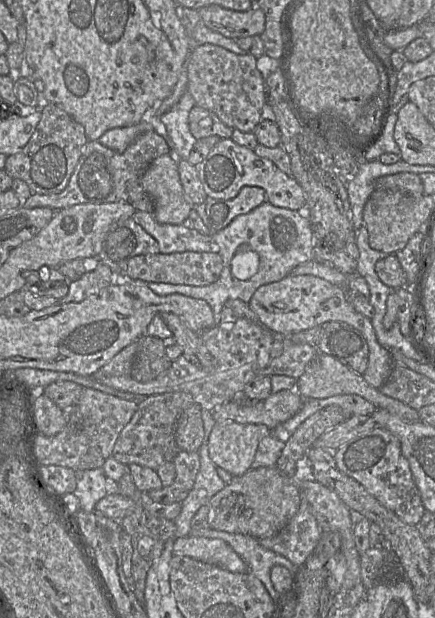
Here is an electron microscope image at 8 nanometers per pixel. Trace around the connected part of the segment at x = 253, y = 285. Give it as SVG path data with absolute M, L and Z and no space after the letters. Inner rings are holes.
M268 201L247 214L237 216L211 237L211 252L219 253L223 261L217 281L206 286L147 282L147 287L160 296L178 293L203 299L217 318L226 307L227 300L240 299L248 303L260 286L277 282L288 276L296 266L314 259L314 235L305 213L275 207Z

